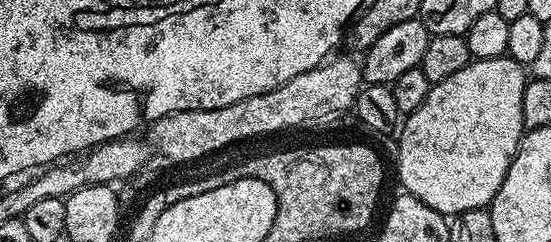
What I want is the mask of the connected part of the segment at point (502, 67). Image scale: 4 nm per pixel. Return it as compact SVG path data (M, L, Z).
M503 57L500 59L474 59L467 67L460 69L460 73L455 73L453 77L448 77L448 81L440 81L431 86L428 97L424 97L424 105L416 109L408 116L405 116L400 130L397 132L398 139L398 179L402 182L401 190L408 195L414 195L424 205L436 209L447 217L457 217L472 209L489 208L490 202L496 197L508 169L512 165L514 155L518 151L518 146L522 144L524 134L524 124L522 122L522 106L524 105L524 89L528 82L528 75L524 72L523 64L517 63L512 58Z

